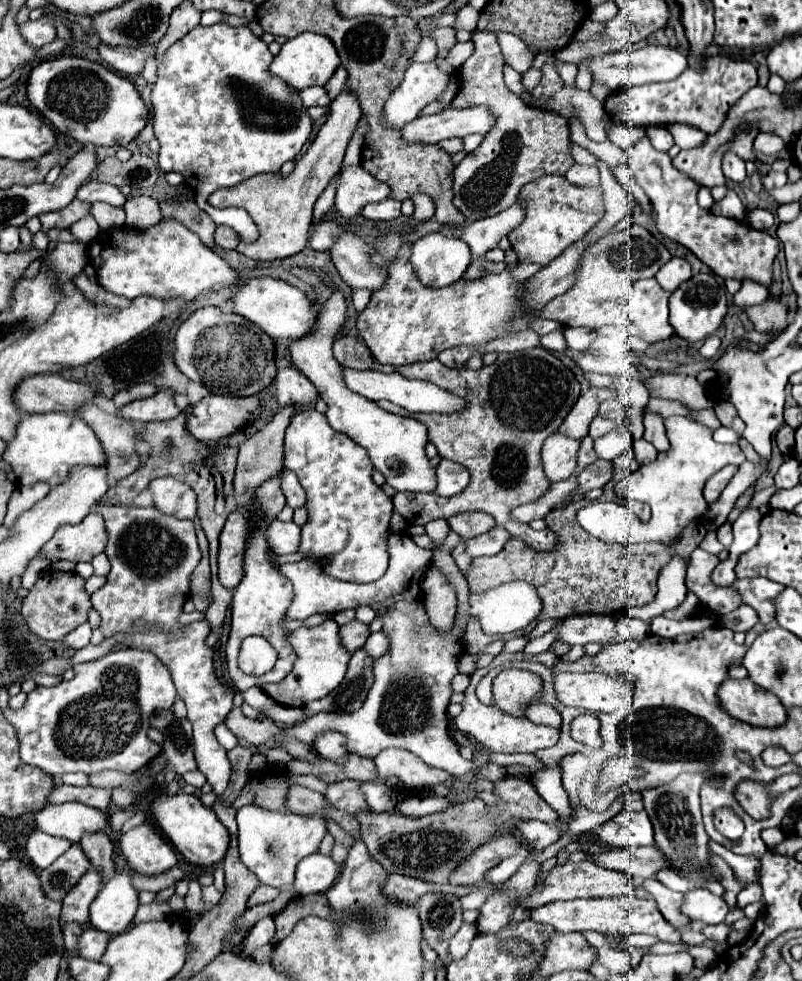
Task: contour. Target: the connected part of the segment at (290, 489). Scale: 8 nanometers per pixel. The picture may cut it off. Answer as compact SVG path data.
M283 469L283 479L281 479L281 489L283 489L283 493L285 493L285 497L287 497L287 505L289 507L293 507L293 509L299 509L299 507L305 507L305 491L303 491L303 487L299 485L299 479L297 479L297 475L293 473L293 471L289 471L289 469Z

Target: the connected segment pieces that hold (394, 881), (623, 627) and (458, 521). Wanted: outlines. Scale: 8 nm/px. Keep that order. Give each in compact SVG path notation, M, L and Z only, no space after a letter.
M389 875L387 883L385 883L385 891L409 905L415 905L419 901L421 895L431 893L431 891L441 891L441 893L451 893L457 897L463 897L467 893L471 893L477 887L451 887L451 885L435 885L435 883L427 883L421 879L413 879L413 877L405 877L405 875Z
M619 617L617 619L617 637L613 641L629 641L629 639L645 639L651 635L649 623L635 617Z
M459 513L449 519L449 527L463 539L483 535L495 527L495 519L487 513Z

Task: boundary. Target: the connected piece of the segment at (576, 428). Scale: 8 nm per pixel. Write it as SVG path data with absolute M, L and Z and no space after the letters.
M589 387L589 391L581 393L579 401L573 405L569 415L563 419L559 433L573 437L573 439L583 439L589 431L589 423L599 411L601 401L605 399L615 399L617 391L615 389L601 389L601 387Z

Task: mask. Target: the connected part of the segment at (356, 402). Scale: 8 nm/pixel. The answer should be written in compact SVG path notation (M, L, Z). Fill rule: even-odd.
M335 291L333 297L319 311L317 327L313 329L313 333L309 333L307 339L303 337L289 343L293 365L311 379L311 383L321 393L321 399L329 405L325 413L329 419L329 425L335 431L345 433L355 443L359 443L367 451L375 469L385 475L385 481L393 489L431 493L437 487L437 475L435 475L435 467L431 465L431 459L425 453L427 427L423 427L419 421L411 417L387 413L377 403L371 403L369 399L363 399L363 395L355 395L353 391L347 391L347 387L343 387L343 367L335 361L331 347L333 347L335 335L339 333L339 327L345 323L345 313L347 313L345 295L343 291Z

